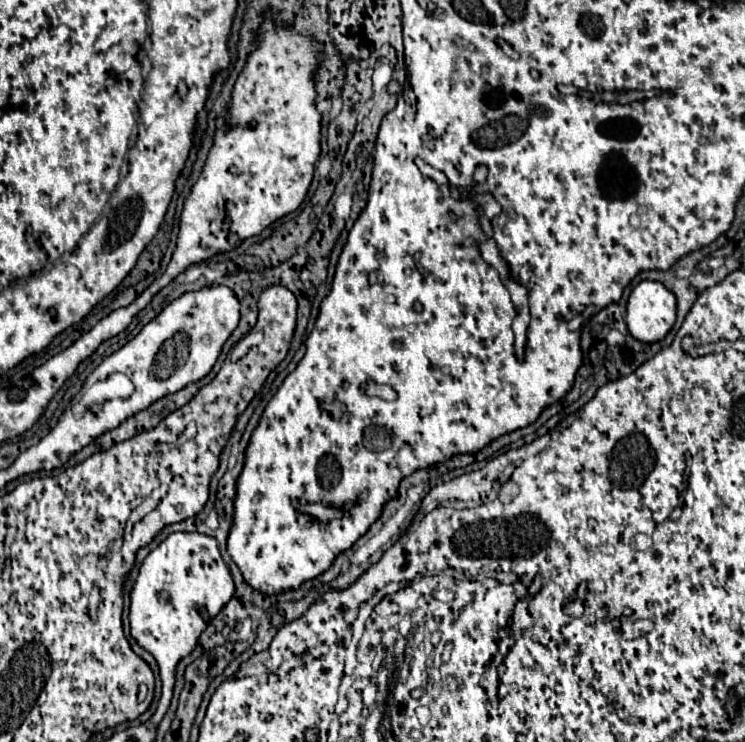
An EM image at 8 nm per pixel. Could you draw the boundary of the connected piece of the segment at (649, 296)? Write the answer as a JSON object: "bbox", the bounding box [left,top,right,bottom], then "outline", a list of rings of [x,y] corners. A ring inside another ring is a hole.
{"bbox":[626,281,676,341],"outline":[[[640,281],[626,305],[626,325],[634,339],[662,341],[676,321],[676,297],[658,281]]]}

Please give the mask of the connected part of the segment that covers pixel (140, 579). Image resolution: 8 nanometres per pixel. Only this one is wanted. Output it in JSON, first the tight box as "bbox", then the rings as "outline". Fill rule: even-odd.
{"bbox":[130,533,232,697],"outline":[[[172,533],[144,559],[130,591],[130,635],[156,659],[164,697],[172,697],[178,661],[192,653],[202,629],[208,625],[206,619],[218,615],[232,595],[230,569],[210,535]]]}

